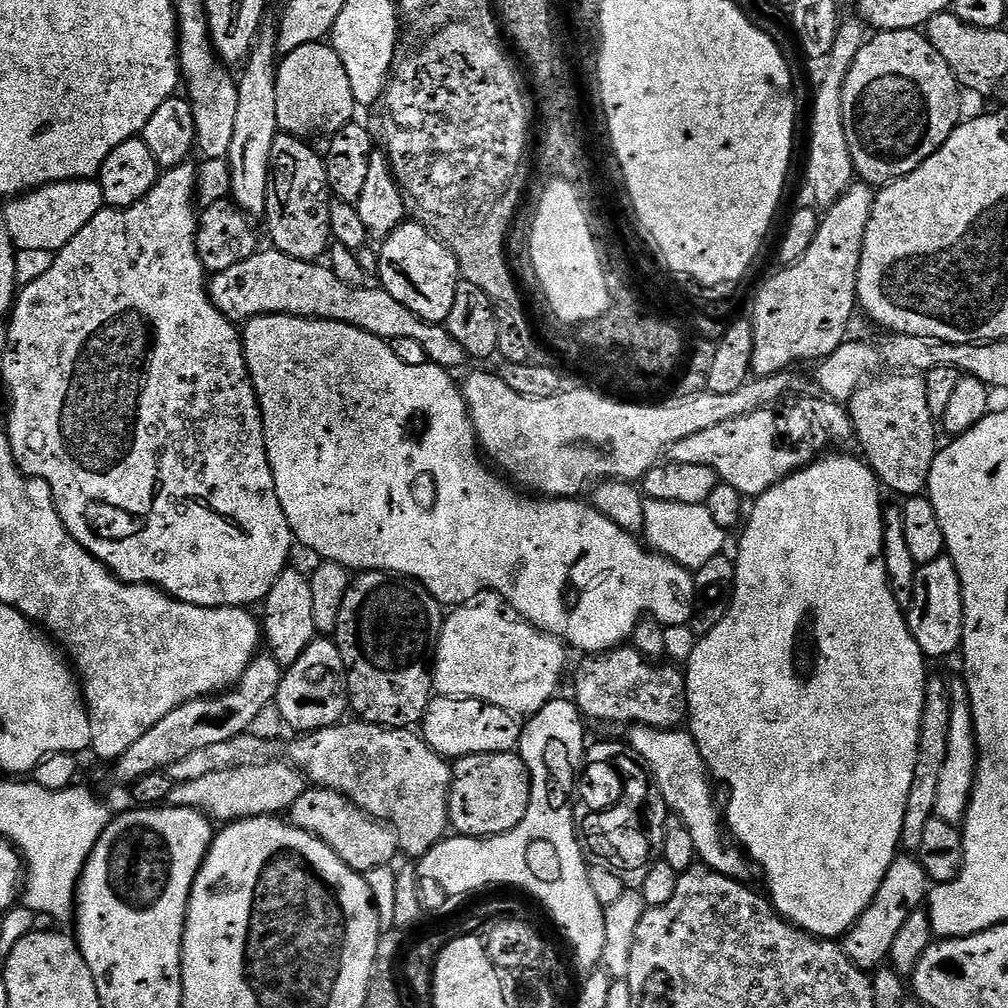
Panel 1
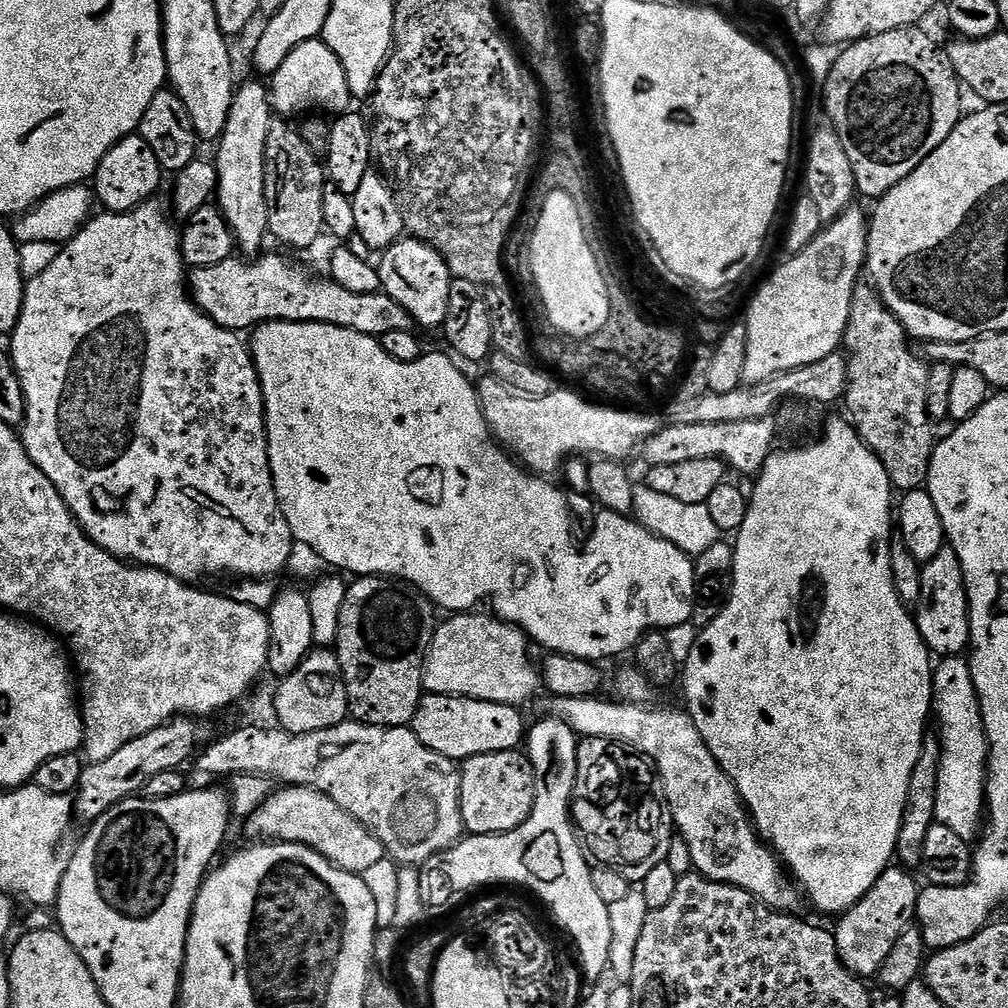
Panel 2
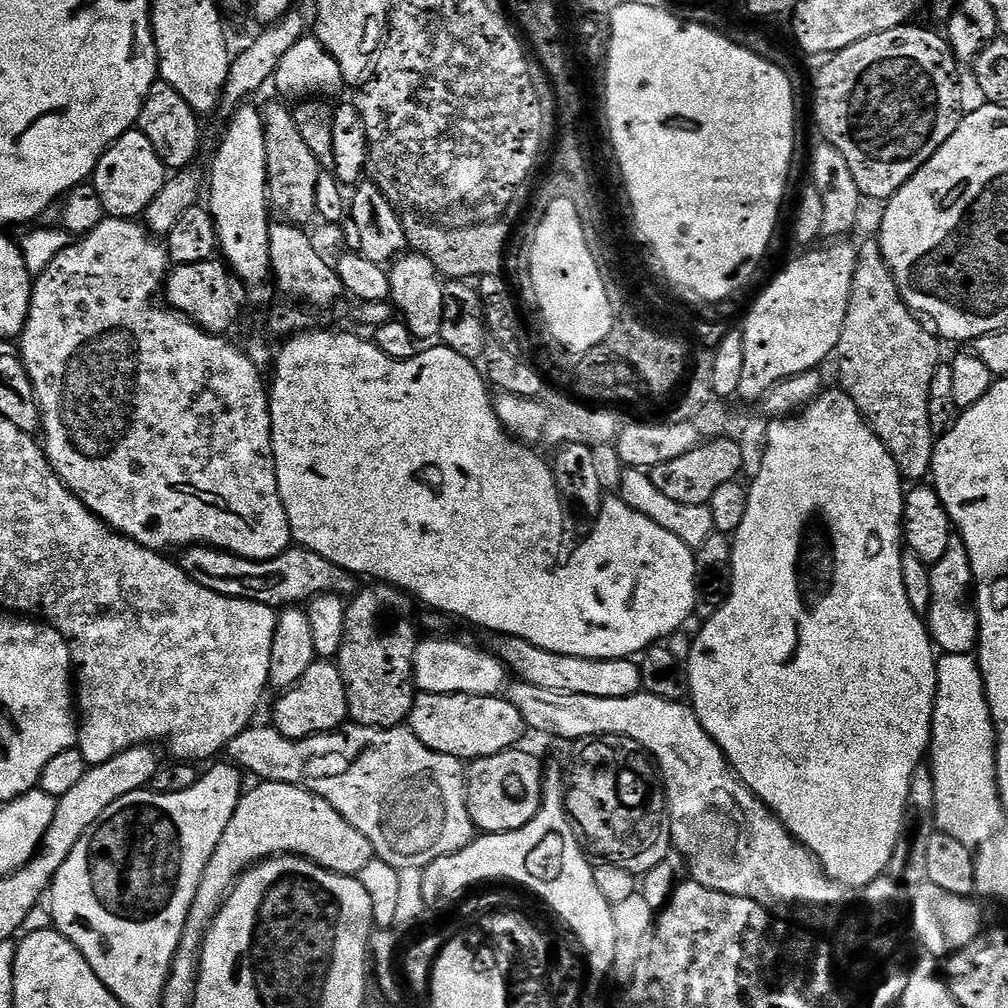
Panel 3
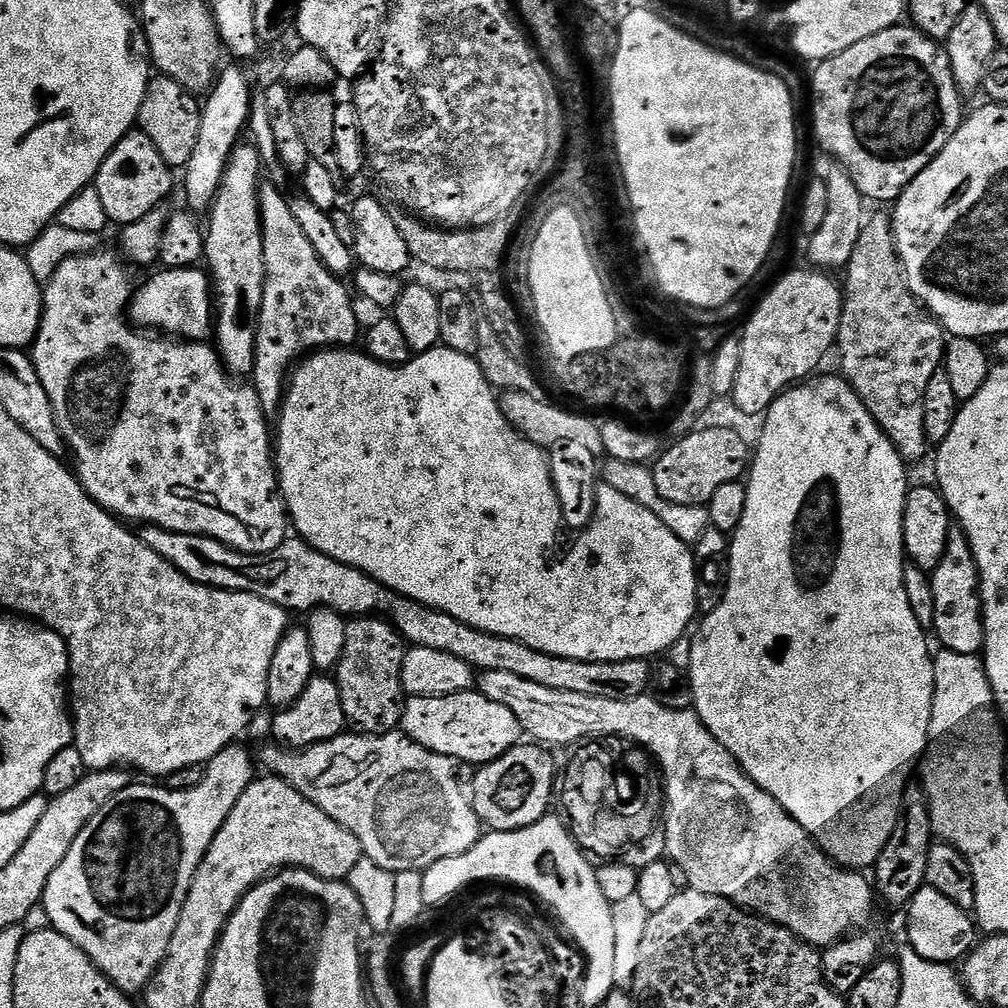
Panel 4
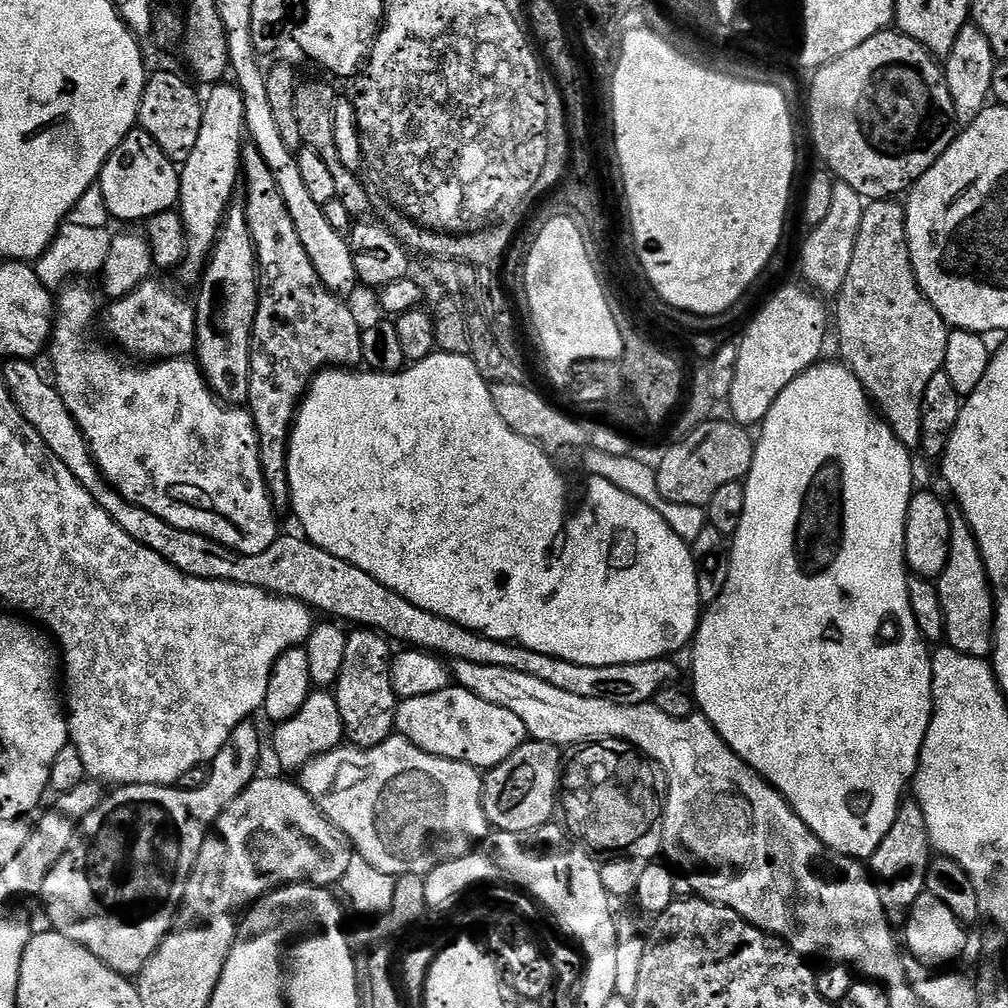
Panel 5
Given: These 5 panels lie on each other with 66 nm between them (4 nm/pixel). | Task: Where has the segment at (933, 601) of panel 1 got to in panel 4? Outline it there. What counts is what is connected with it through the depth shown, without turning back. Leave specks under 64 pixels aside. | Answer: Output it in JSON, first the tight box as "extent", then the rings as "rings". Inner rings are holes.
{"extent":[931,522,984,656],"rings":[[[953,522],[946,538],[946,554],[942,554],[942,562],[931,572],[932,589],[934,590],[934,622],[931,631],[940,639],[941,649],[954,654],[970,654],[980,656],[984,651],[984,608],[980,604],[980,575],[974,562],[974,554],[970,550],[970,542],[963,528]]]}

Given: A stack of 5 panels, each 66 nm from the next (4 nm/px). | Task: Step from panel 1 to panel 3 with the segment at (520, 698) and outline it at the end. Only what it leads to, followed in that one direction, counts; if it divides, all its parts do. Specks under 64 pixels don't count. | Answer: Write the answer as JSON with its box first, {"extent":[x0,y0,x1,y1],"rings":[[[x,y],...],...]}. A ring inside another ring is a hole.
{"extent":[412,638,506,696],"rings":[[[424,638],[417,643],[416,653],[412,659],[412,683],[420,692],[430,694],[470,694],[471,696],[499,696],[505,691],[504,676],[506,669],[495,651],[484,648],[471,648],[460,640],[448,638]]]}

